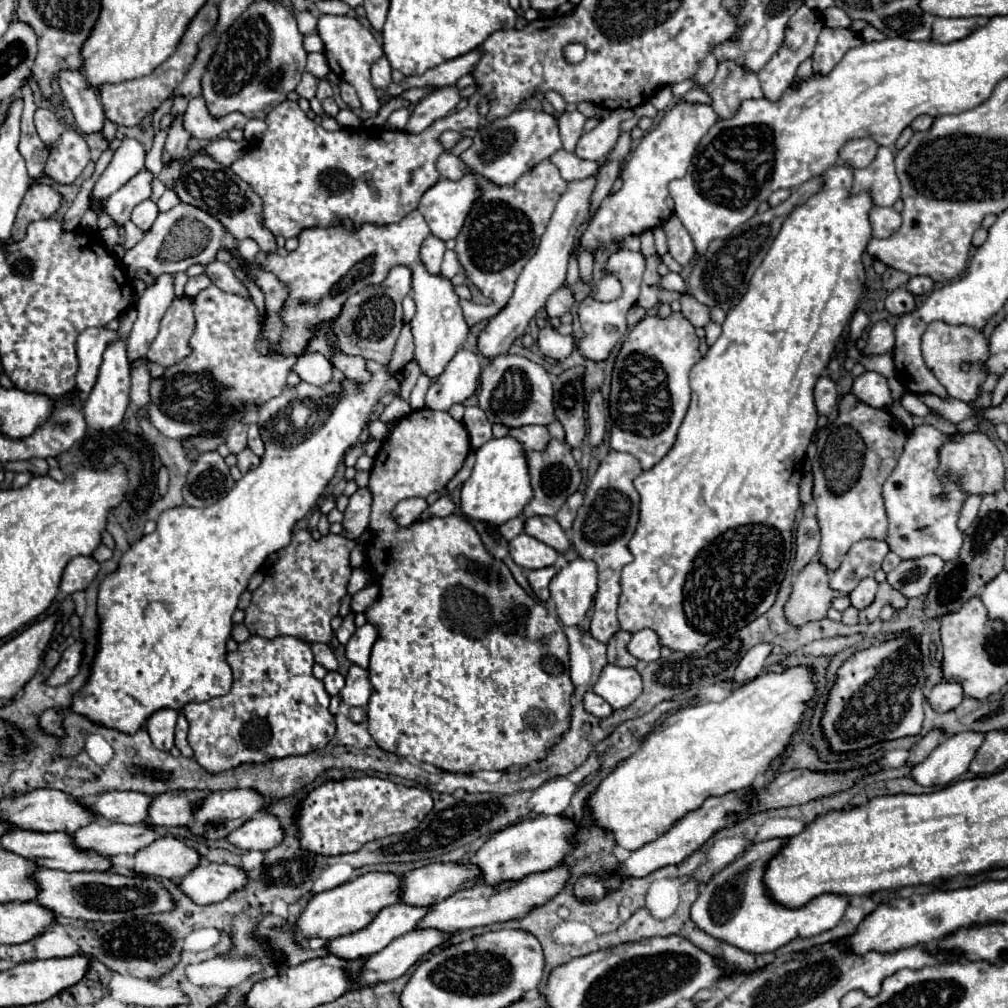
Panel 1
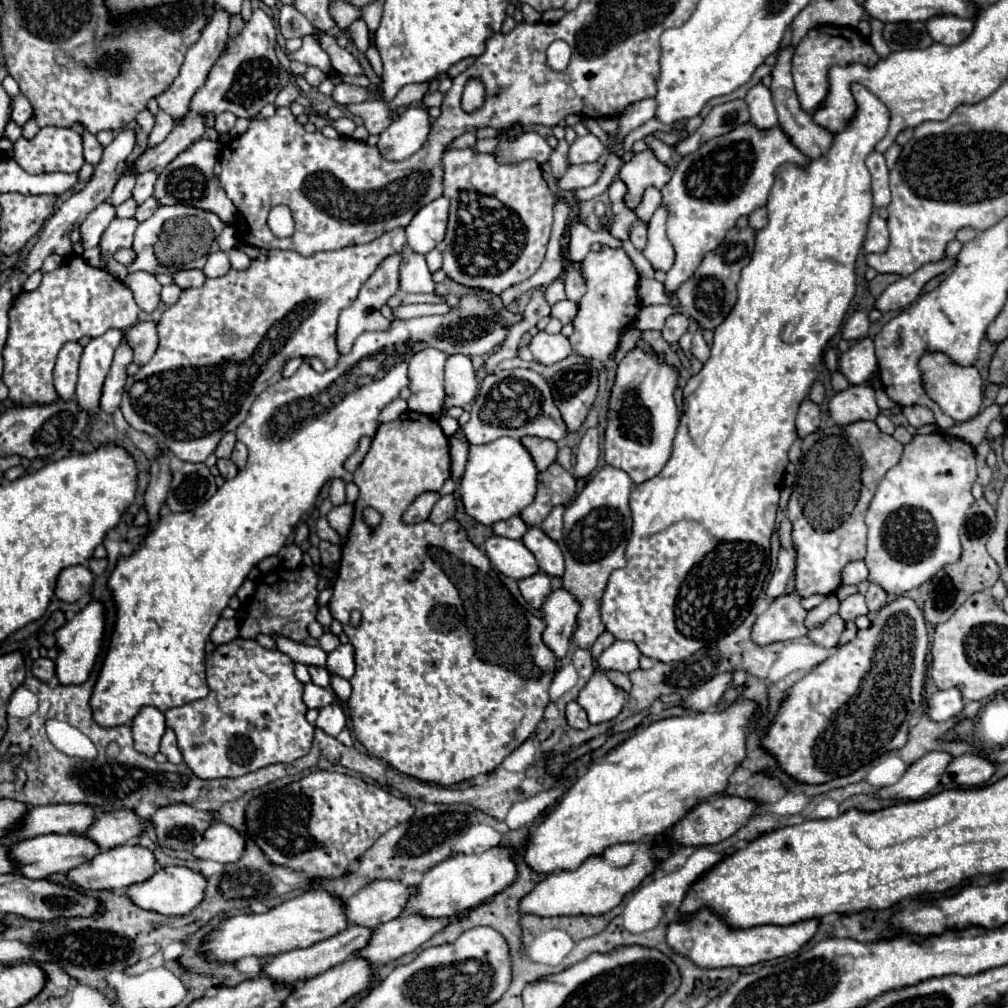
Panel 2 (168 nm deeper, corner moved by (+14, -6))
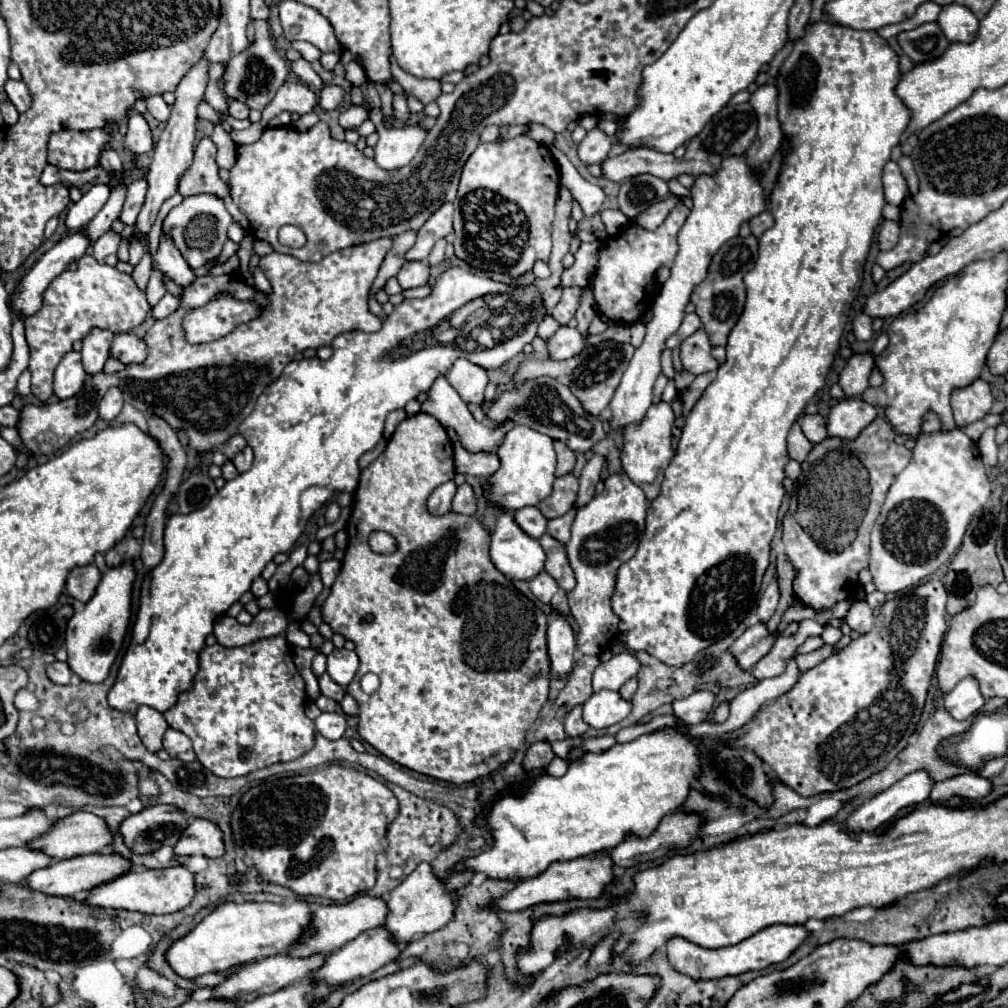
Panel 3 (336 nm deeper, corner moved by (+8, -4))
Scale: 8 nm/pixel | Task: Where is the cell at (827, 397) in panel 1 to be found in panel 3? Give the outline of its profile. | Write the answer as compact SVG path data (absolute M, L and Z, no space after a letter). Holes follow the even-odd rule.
M805 415L805 417L799 419L799 425L803 429L803 435L813 445L827 439L827 427L825 427L825 419L821 415Z

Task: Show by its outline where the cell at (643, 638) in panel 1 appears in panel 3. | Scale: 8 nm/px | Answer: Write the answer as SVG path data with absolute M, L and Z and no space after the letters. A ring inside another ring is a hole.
M627 651L613 655L609 661L599 663L593 671L593 691L601 689L613 689L617 691L623 683L627 683L631 677L637 675L641 663Z

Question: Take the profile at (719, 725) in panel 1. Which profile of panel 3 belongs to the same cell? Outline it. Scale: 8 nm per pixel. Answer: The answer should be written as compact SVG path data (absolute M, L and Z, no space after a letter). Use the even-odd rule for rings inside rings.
M665 727L665 729L657 729L653 733L647 733L647 735L641 735L639 739L631 741L631 743L617 743L615 747L611 747L609 751L605 753L587 753L583 755L579 761L573 761L569 763L569 769L563 777L551 777L551 775L539 775L533 783L529 783L527 787L523 789L517 789L517 791L509 791L505 793L501 799L497 799L489 813L487 813L487 831L489 835L493 837L493 845L487 847L485 851L481 851L479 855L475 857L469 857L469 859L461 859L459 863L455 863L453 871L473 871L473 873L483 873L491 879L507 879L507 881L519 881L519 879L529 879L529 877L537 877L539 873L543 873L543 869L547 869L547 865L551 865L553 861L571 861L571 859L579 859L579 857L585 857L585 855L591 855L591 853L599 853L599 851L607 851L607 849L613 849L615 845L619 845L619 841L623 841L623 835L627 833L633 833L633 835L639 835L639 837L647 837L647 833L651 833L651 829L655 829L655 825L659 825L659 821L667 815L667 813L673 813L679 805L683 805L683 801L687 799L689 795L689 787L691 787L691 781L699 775L699 751L697 751L697 745L695 741L691 741L687 735L683 735L681 731L677 731L675 727Z

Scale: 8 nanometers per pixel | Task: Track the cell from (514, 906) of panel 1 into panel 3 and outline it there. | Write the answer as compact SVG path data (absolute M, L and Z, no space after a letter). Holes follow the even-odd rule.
M375 927L375 929L369 929L365 933L361 933L357 939L349 941L347 945L343 945L341 949L337 949L335 953L331 953L325 963L317 969L315 973L315 985L327 985L327 987L333 987L333 985L343 985L351 979L359 979L359 977L365 977L373 971L377 971L379 967L383 967L385 963L389 961L395 961L397 955L401 953L403 945L391 941L391 935L387 933L387 929L383 927Z

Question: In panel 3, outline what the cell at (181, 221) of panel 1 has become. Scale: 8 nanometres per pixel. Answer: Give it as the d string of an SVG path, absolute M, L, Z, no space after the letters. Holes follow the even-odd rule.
M199 193L185 197L175 209L169 211L169 215L163 221L163 231L167 231L183 257L187 259L191 269L199 269L205 265L205 261L217 257L223 249L223 243L227 239L227 227L231 223L231 215L225 207L225 201L221 197L211 197L209 193Z

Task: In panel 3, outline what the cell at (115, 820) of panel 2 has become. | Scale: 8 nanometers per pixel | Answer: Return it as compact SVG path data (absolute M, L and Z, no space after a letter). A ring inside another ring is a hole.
M77 811L65 819L57 819L51 829L47 829L47 833L43 833L43 837L37 837L35 841L29 841L27 847L47 853L51 859L71 859L71 857L79 857L79 855L89 855L89 853L101 853L103 849L107 849L111 843L111 833L105 825L105 821L93 813L85 813L85 811Z

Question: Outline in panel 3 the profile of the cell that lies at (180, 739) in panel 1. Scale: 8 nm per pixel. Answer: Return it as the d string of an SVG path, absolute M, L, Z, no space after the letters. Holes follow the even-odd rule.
M167 729L163 735L163 749L181 761L195 761L195 751L191 747L191 739L177 729Z

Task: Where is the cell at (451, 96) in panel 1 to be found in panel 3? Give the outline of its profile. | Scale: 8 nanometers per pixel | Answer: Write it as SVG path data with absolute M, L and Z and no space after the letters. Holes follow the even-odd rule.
M381 123L377 125L379 143L375 147L375 163L381 169L399 169L407 165L419 151L427 131L419 125L399 125L393 129L385 129Z

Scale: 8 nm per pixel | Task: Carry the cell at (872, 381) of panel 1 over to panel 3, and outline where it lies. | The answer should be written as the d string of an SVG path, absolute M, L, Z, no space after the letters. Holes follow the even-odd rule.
M847 397L831 409L827 419L827 435L853 441L875 417L877 411L873 405L861 401L859 397Z

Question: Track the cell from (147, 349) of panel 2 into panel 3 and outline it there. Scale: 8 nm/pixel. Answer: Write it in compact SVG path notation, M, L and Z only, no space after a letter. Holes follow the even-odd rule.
M119 333L111 343L111 357L119 359L121 363L143 363L147 359L147 347L143 339L135 337L133 333Z

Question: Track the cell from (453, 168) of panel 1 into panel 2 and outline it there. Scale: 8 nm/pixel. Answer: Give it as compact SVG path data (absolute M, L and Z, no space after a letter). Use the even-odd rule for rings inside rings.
M449 149L443 155L443 195L451 199L451 211L449 211L449 225L447 225L447 235L445 235L445 251L443 251L443 271L447 273L449 279L465 285L465 287L473 287L473 289L483 289L487 293L493 295L501 295L507 287L521 283L525 279L529 279L539 267L541 261L545 257L545 247L549 241L549 233L551 233L551 223L553 223L553 195L545 183L545 179L541 177L541 169L535 161L527 159L521 161L517 165L499 165L493 155L481 155L475 153L473 149Z

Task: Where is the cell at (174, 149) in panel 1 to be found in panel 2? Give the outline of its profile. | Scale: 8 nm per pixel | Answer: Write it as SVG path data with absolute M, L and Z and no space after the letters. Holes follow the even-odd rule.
M145 171L145 175L137 177L137 185L133 189L133 197L137 203L143 203L153 195L155 181L157 181L157 171Z

